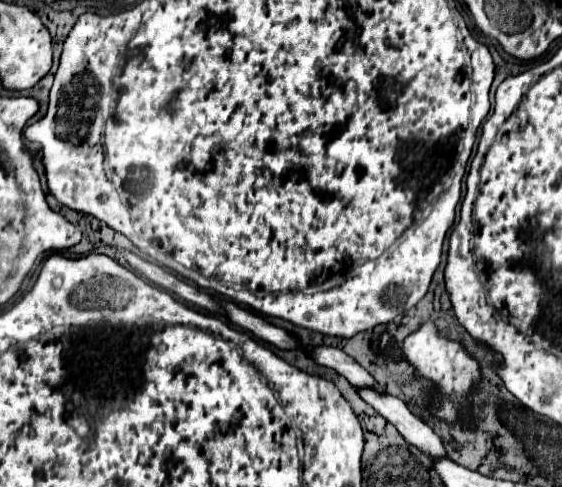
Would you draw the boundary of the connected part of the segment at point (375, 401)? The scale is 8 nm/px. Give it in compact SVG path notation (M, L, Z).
M358 390L358 394L362 398L366 398L366 402L370 406L374 406L374 410L384 416L390 424L396 426L396 430L402 434L402 438L406 438L406 442L414 448L418 448L420 452L424 452L428 458L442 458L442 454L446 454L440 438L434 434L434 430L420 420L418 416L414 416L408 406L394 396L380 396L374 390Z

